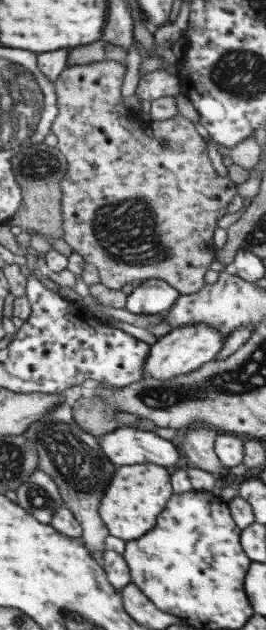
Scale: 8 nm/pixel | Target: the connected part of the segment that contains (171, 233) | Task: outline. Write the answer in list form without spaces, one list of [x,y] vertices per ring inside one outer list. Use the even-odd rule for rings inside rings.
[[[105,60],[103,63],[93,63],[91,66],[67,67],[64,74],[54,82],[57,89],[57,103],[60,113],[57,115],[57,122],[52,126],[52,132],[58,139],[56,147],[64,154],[68,160],[68,173],[64,177],[64,239],[73,249],[74,253],[82,255],[88,263],[96,265],[100,273],[100,281],[107,287],[120,290],[123,285],[142,282],[151,279],[163,279],[170,283],[175,289],[183,294],[191,294],[201,291],[205,284],[205,275],[211,269],[213,261],[217,259],[217,248],[215,247],[215,229],[219,227],[219,219],[225,217],[229,203],[235,199],[237,183],[231,179],[221,177],[207,151],[205,139],[197,133],[194,123],[185,119],[183,115],[177,114],[176,117],[166,121],[152,120],[148,123],[143,120],[140,112],[127,109],[123,103],[121,89],[125,85],[125,75],[127,75],[127,65],[115,60]]]

